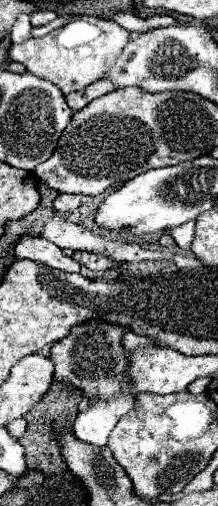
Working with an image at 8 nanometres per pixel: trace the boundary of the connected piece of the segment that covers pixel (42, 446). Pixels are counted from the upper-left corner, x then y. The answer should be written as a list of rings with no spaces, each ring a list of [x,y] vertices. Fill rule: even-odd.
[[[56,383],[50,387],[50,391],[40,399],[40,403],[36,403],[36,407],[32,407],[32,411],[28,411],[28,415],[24,415],[26,419],[26,433],[20,439],[20,445],[26,451],[26,463],[28,469],[36,469],[42,471],[44,475],[56,475],[66,471],[66,461],[60,453],[60,437],[62,433],[72,429],[72,423],[76,419],[78,413],[78,403],[80,403],[80,391],[64,385],[64,383]]]

